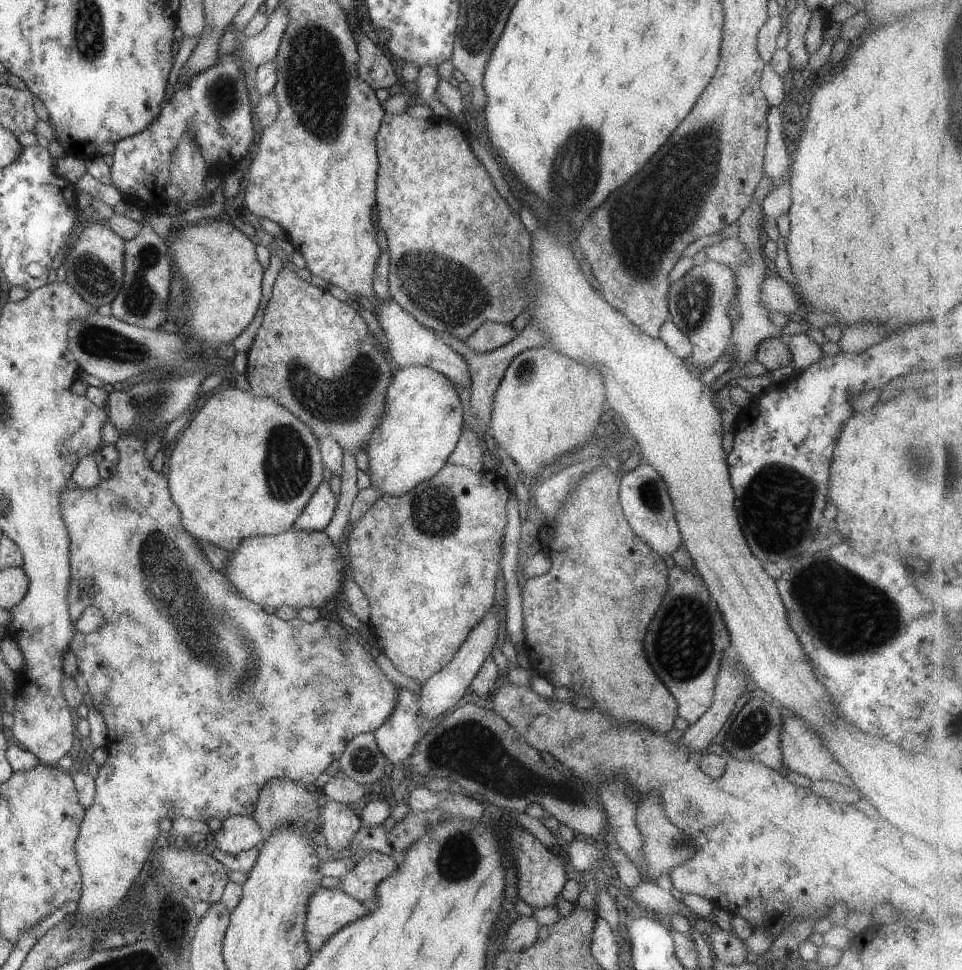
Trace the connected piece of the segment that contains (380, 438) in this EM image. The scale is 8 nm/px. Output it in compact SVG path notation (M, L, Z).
M409 365L398 369L390 378L384 398L383 413L378 416L366 442L368 466L365 474L370 486L381 495L396 497L431 478L446 463L461 434L463 412L452 382L440 372L427 367Z

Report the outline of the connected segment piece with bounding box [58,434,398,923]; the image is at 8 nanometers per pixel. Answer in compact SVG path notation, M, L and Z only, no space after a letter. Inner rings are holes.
M121 434L113 444L118 457L115 472L109 478L101 479L95 486L86 489L79 487L73 490L61 489L58 494L58 507L70 542L67 600L68 615L73 624L73 630L68 642L68 650L76 658L77 670L83 676L89 694L93 694L93 708L105 720L107 742L109 742L105 746L106 761L98 768L94 778L92 803L85 809L74 842L81 875L81 888L80 897L76 900L76 911L73 914L82 923L113 915L110 910L121 904L129 888L134 884L135 878L141 872L145 858L151 852L151 846L159 832L158 824L161 818L174 821L181 817L205 823L213 817L220 821L231 815L251 817L261 786L273 777L289 779L306 788L311 787L317 776L333 760L338 760L351 738L359 733L374 731L386 719L386 716L393 710L398 693L397 686L385 679L381 670L377 668L377 664L371 659L369 652L361 647L357 638L347 632L345 626L339 626L337 619L325 620L319 617L312 623L306 623L295 617L284 621L273 613L265 613L261 605L237 594L235 590L226 585L224 583L226 576L211 566L207 557L201 552L197 540L181 526L180 512L171 500L167 479L160 472L151 469L150 462L146 459L144 444L145 440L142 441L135 435ZM87 577L92 580L90 597L83 592L82 584L79 582L81 578ZM89 604L97 606L103 612L105 624L97 632L83 634L74 628L74 624ZM157 620L159 620L161 632L165 632L165 640L163 636L157 634Z

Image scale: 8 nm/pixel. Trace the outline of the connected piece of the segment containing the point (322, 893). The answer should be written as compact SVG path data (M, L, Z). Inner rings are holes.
M339 888L315 891L306 904L304 922L304 939L310 952L318 951L335 931L369 914L369 906Z

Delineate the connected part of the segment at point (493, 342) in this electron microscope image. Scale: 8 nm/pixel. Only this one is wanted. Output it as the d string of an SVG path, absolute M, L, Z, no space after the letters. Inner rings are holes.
M485 321L465 339L464 343L476 353L488 353L508 343L515 335L511 323Z

